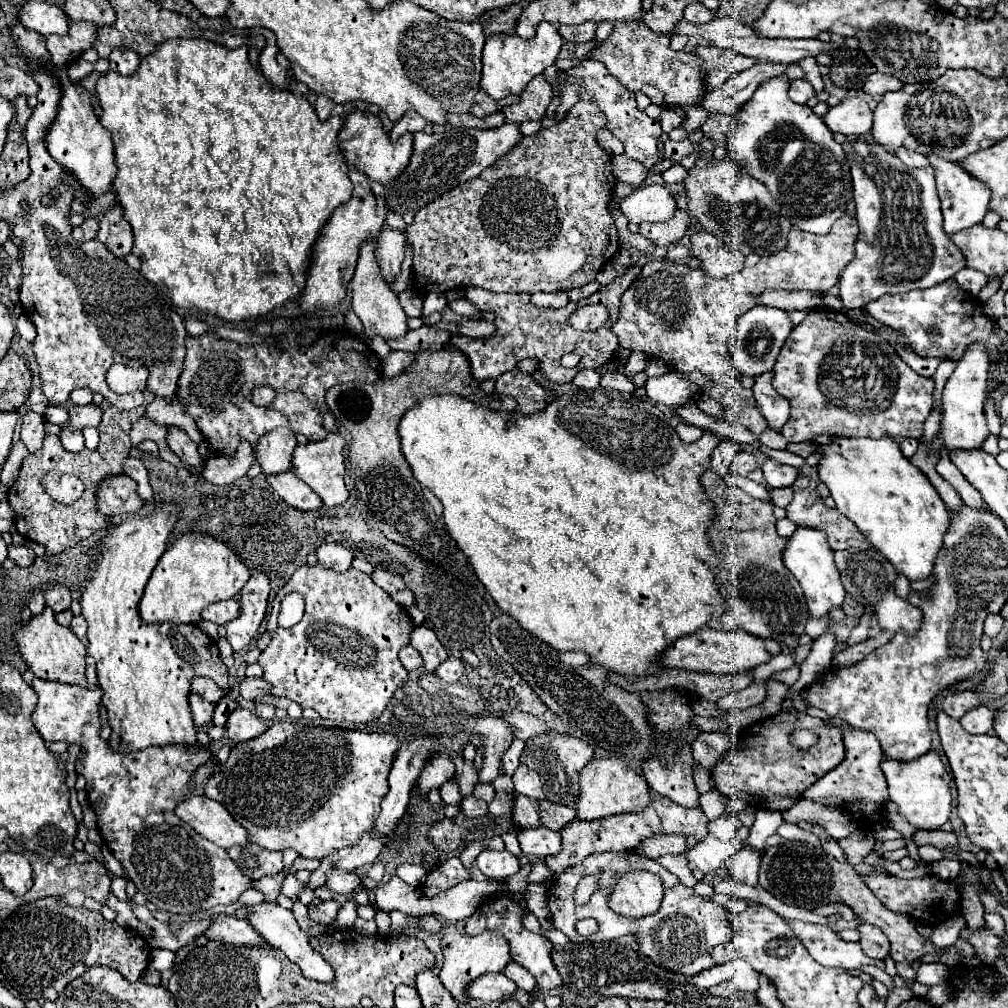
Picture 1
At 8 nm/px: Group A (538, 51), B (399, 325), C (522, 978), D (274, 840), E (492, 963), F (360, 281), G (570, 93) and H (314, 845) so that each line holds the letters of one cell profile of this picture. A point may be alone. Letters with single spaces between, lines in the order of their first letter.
A
B F
C
D H
E
G

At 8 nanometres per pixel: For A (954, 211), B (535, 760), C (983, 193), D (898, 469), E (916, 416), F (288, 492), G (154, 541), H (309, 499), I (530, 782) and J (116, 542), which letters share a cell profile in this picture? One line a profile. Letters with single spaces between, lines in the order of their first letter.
A C
B
D
E
F H
G J
I

